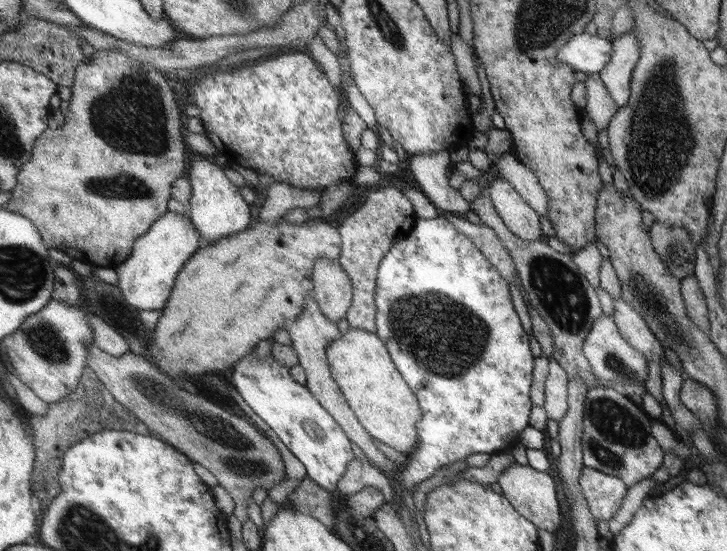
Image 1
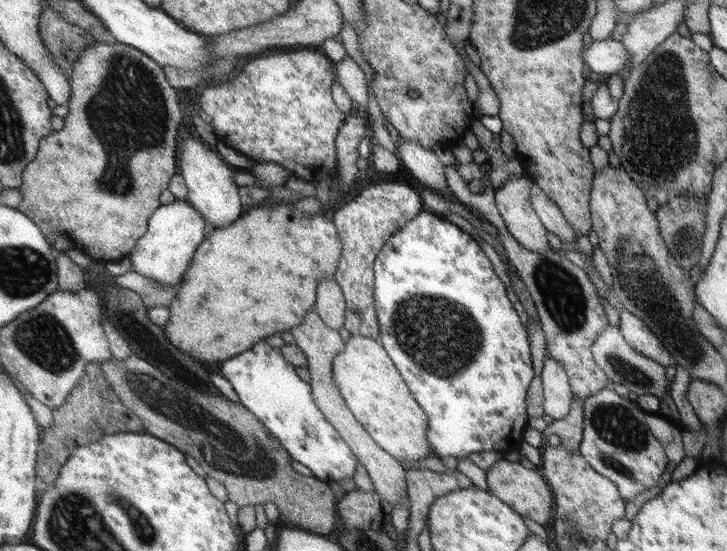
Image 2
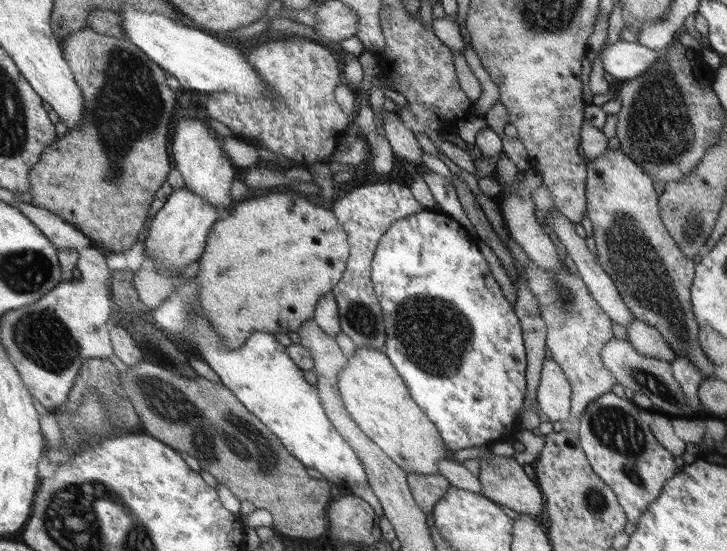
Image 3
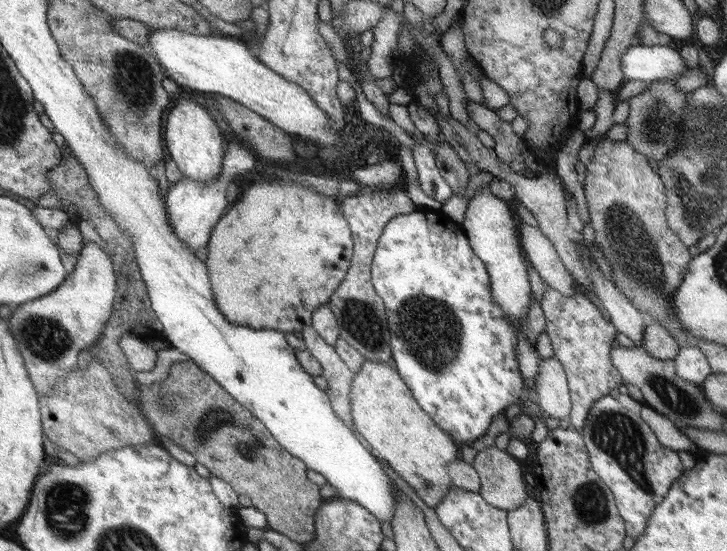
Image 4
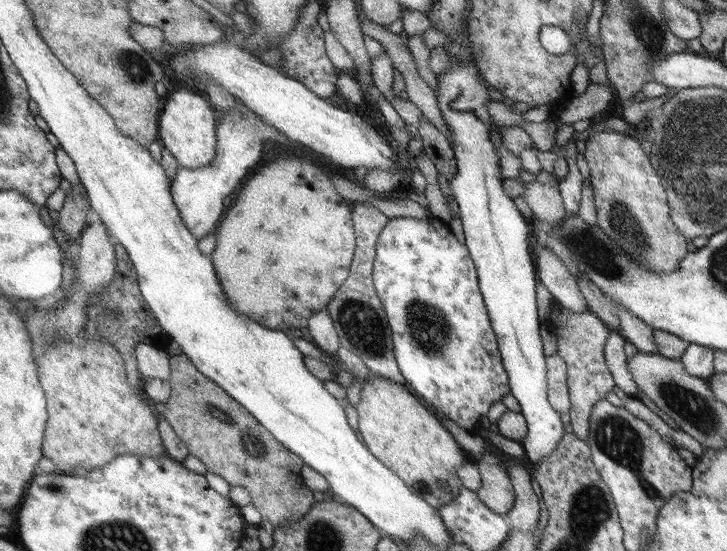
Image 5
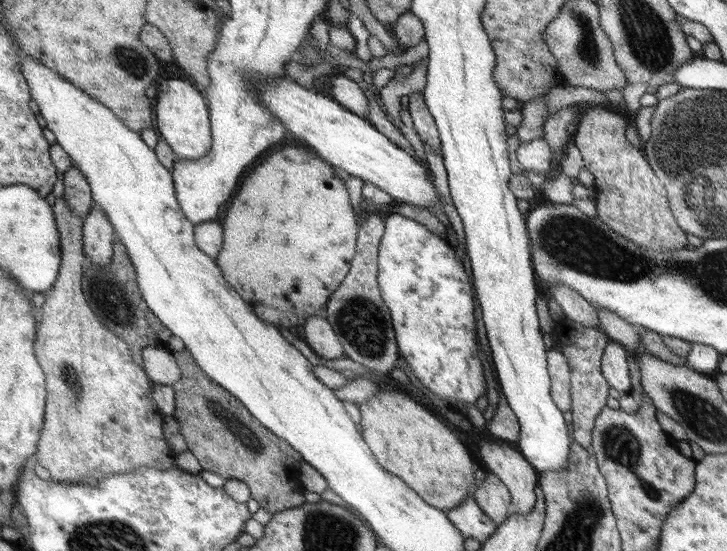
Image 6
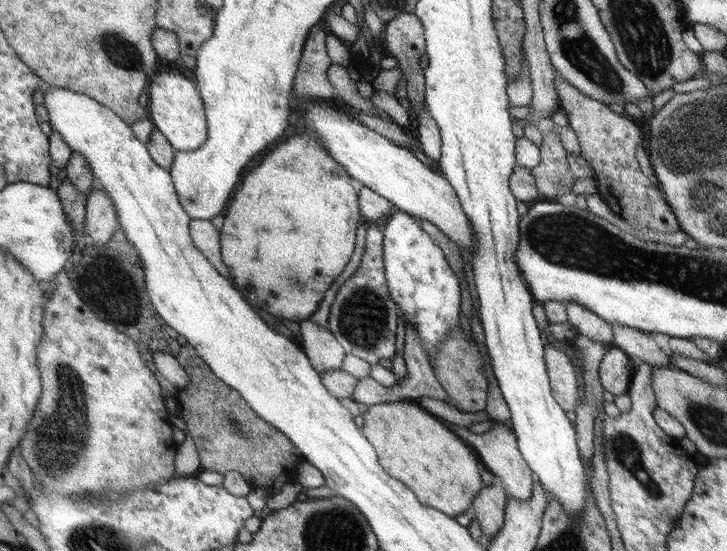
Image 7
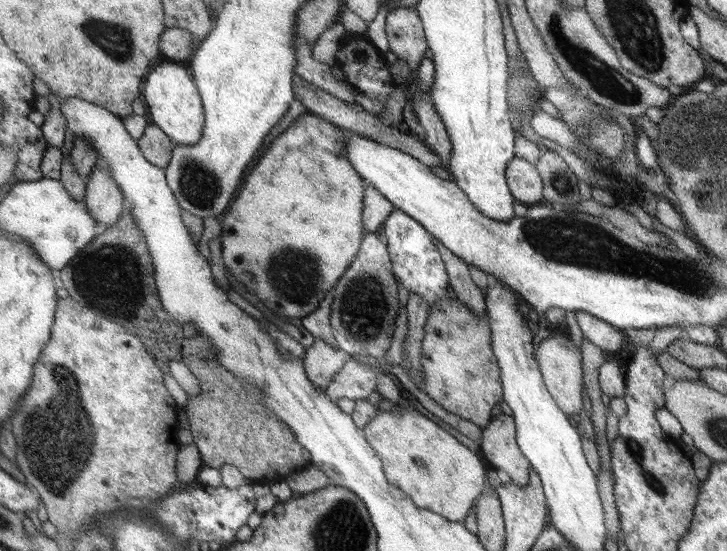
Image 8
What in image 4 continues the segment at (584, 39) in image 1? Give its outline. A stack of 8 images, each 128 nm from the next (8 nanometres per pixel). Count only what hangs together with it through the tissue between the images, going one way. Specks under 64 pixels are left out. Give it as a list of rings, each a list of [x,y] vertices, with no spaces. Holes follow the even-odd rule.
[[[631,45],[621,56],[621,72],[625,81],[643,81],[644,83],[664,80],[675,83],[685,72],[687,64],[681,59],[679,52],[668,46]]]

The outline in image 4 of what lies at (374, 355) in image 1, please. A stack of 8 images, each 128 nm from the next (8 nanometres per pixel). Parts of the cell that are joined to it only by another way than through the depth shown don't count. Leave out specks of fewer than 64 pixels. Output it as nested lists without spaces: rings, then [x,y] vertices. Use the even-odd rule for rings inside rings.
[[[365,360],[360,366],[350,387],[350,415],[357,435],[385,465],[389,472],[395,472],[414,490],[419,500],[429,508],[434,509],[453,486],[446,471],[446,464],[455,461],[457,448],[451,442],[451,437],[443,432],[439,425],[411,398],[410,389],[398,376],[397,370],[391,364],[383,364],[375,360]]]

